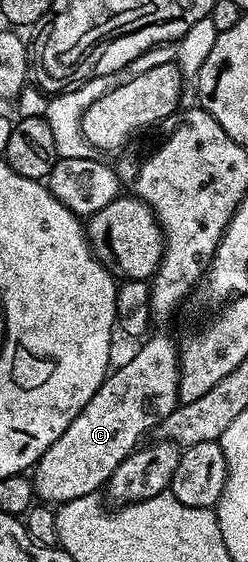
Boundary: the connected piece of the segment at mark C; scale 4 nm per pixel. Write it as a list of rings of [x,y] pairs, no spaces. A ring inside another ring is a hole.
[[[153,334],[145,338],[144,343],[137,349],[136,355],[132,355],[120,368],[113,370],[108,378],[86,401],[86,409],[66,425],[66,433],[42,453],[42,457],[36,462],[34,468],[34,491],[40,495],[45,504],[59,505],[66,501],[74,501],[78,497],[97,494],[107,484],[108,479],[122,465],[126,456],[137,450],[140,438],[153,429],[156,429],[160,422],[170,416],[172,410],[178,404],[178,381],[180,380],[180,368],[178,366],[178,353],[176,347],[162,335]]]

